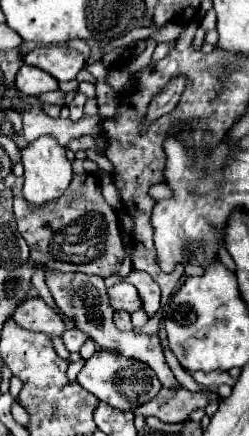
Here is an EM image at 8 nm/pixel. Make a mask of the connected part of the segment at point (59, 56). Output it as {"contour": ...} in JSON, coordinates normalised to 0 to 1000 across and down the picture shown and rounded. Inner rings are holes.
{"contour":[[[165,106],[92,128],[92,142],[205,170],[221,183],[293,183],[341,151],[333,124],[269,106]]]}

